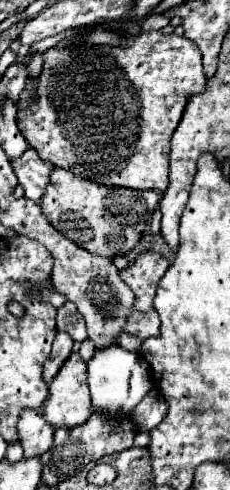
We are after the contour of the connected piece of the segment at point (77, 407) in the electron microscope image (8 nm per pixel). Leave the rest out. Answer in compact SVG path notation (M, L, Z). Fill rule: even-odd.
M74 352L50 382L50 398L42 406L42 416L52 428L76 428L90 414L86 362Z

